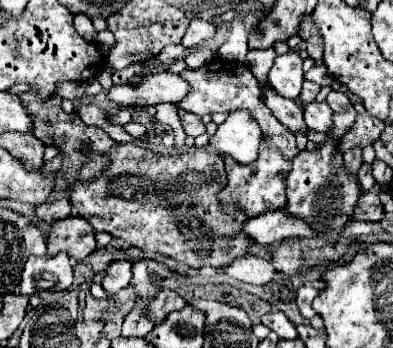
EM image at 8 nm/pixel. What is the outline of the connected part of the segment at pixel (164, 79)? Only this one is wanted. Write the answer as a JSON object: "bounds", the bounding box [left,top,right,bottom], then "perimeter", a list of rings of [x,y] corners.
{"bounds":[108,71,190,105],"perimeter":[[[158,71],[146,75],[138,87],[112,85],[108,97],[118,105],[158,105],[158,103],[174,103],[180,105],[182,97],[190,93],[188,81],[182,81],[180,75],[170,71]]]}

